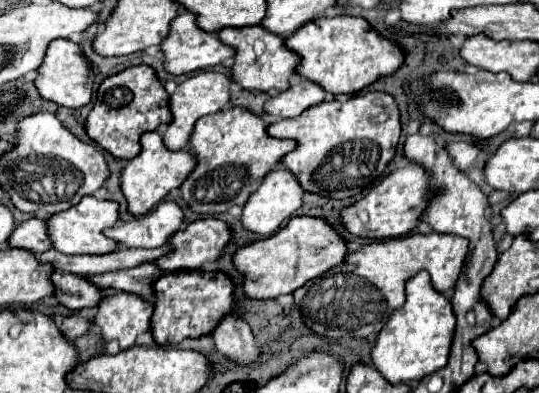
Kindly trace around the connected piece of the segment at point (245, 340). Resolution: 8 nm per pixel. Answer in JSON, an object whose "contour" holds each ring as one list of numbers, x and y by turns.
{"contour":[[225,318,225,322,219,324,219,330,215,330,213,340,217,350,237,366,251,366,261,358,261,346,243,318]]}

